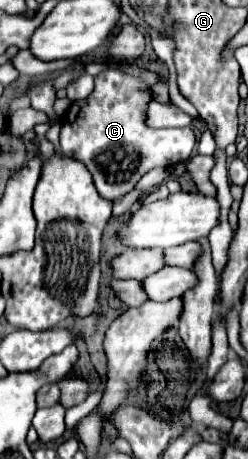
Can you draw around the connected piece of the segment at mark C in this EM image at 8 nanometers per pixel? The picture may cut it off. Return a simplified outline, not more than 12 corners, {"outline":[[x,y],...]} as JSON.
{"outline":[[119,70],[63,118],[61,148],[109,200],[187,162],[191,128],[143,124],[147,86]]}

